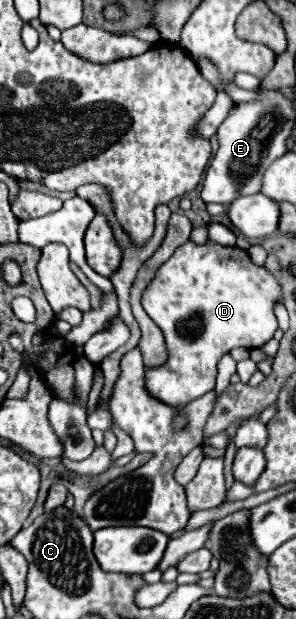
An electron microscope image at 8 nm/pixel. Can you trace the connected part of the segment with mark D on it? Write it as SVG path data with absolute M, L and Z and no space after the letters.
M186 241L158 269L156 277L144 291L144 309L148 311L152 321L156 321L158 327L162 329L168 349L168 361L164 365L145 368L145 387L150 391L150 395L176 409L188 405L190 401L214 389L216 365L224 353L228 353L234 347L248 347L248 349L260 347L274 335L274 331L278 329L274 303L278 299L280 299L278 281L264 267L256 267L246 251L238 247L224 247L210 241L204 245Z

